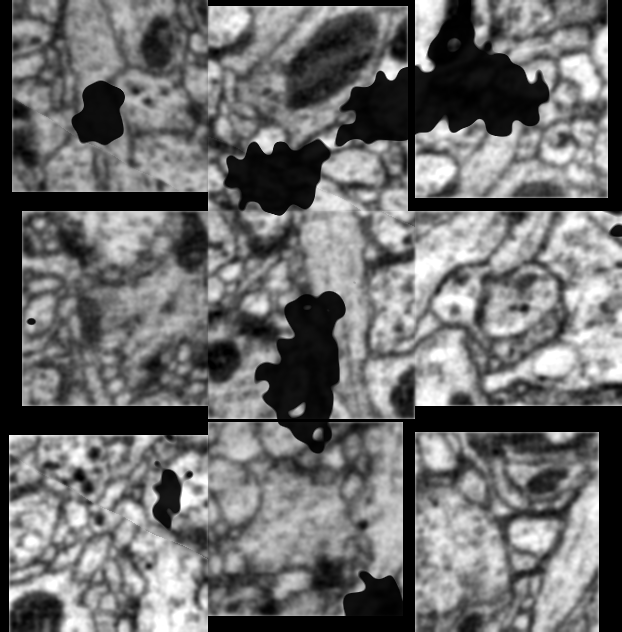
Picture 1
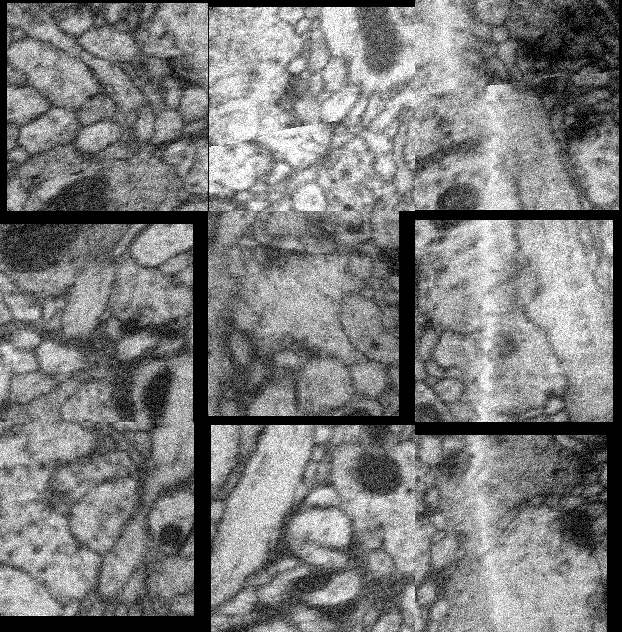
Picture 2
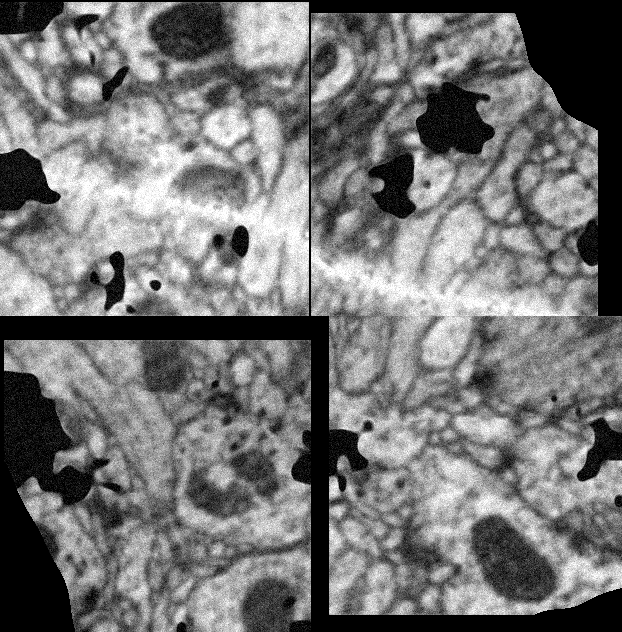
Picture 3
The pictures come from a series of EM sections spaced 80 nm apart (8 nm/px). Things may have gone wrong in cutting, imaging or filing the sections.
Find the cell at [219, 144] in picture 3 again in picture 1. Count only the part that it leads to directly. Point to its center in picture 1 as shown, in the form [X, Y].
[539, 535]

